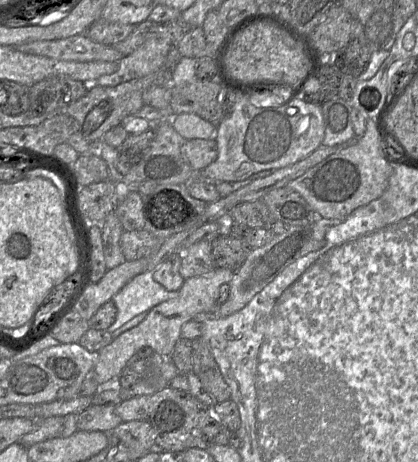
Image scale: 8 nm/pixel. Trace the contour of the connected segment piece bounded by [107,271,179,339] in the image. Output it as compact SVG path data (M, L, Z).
M152 272L135 276L112 297L117 308L114 322L107 328L112 339L139 324L154 306L178 296L179 291L169 291L156 282Z

